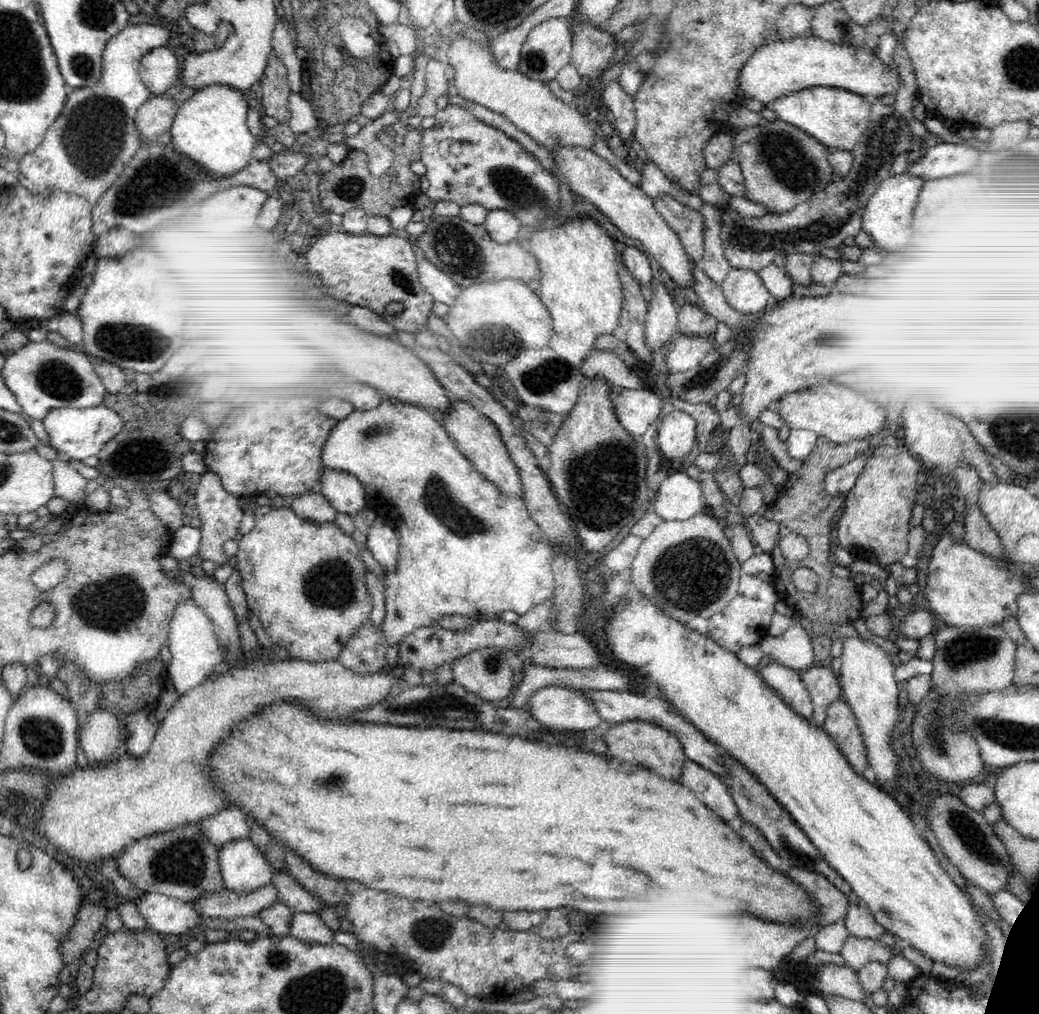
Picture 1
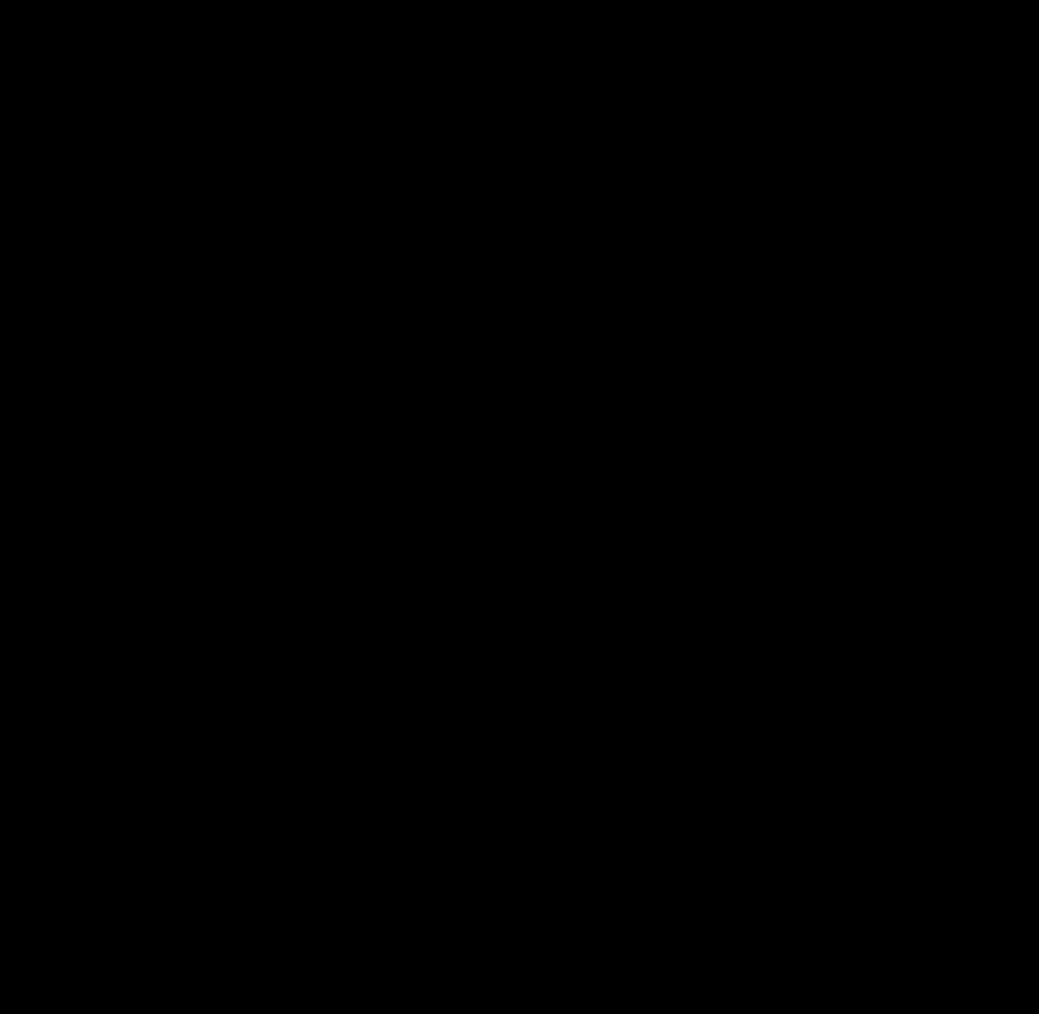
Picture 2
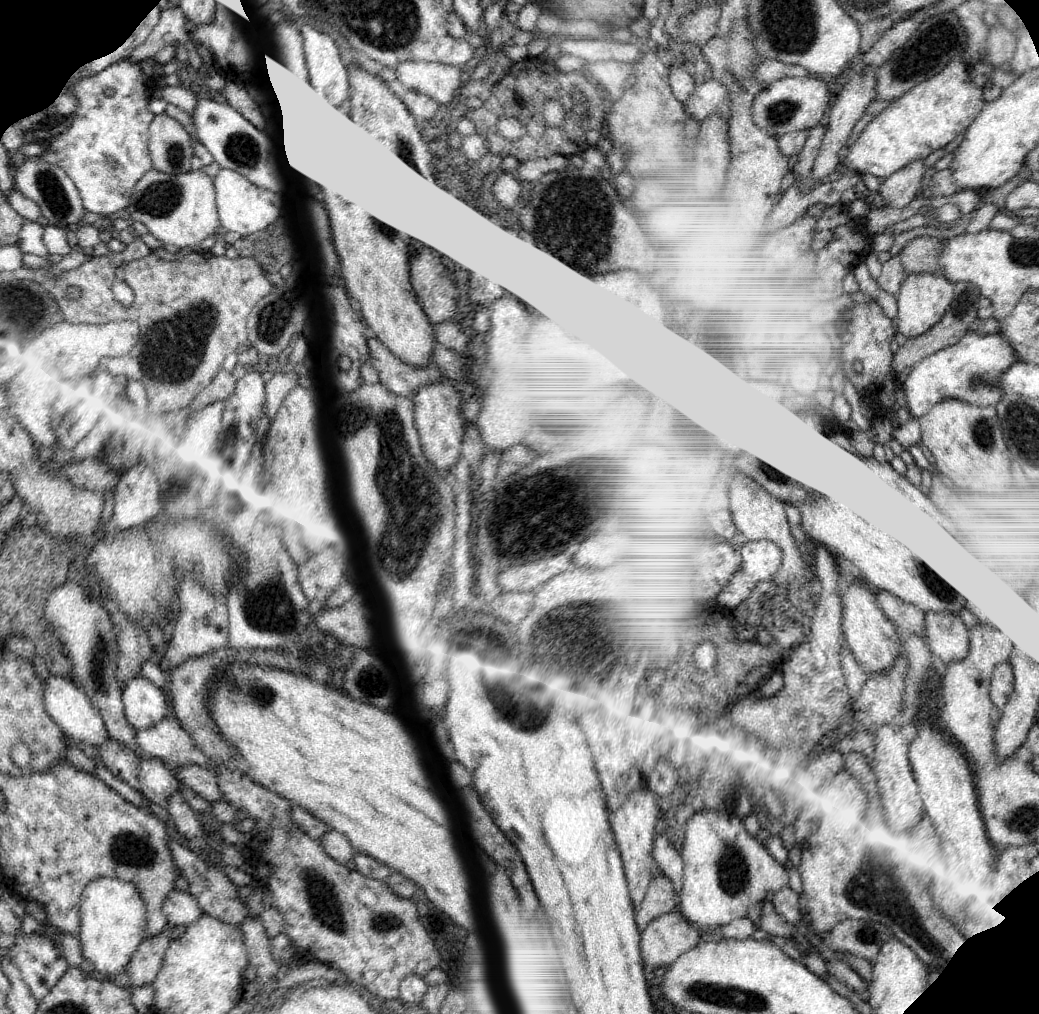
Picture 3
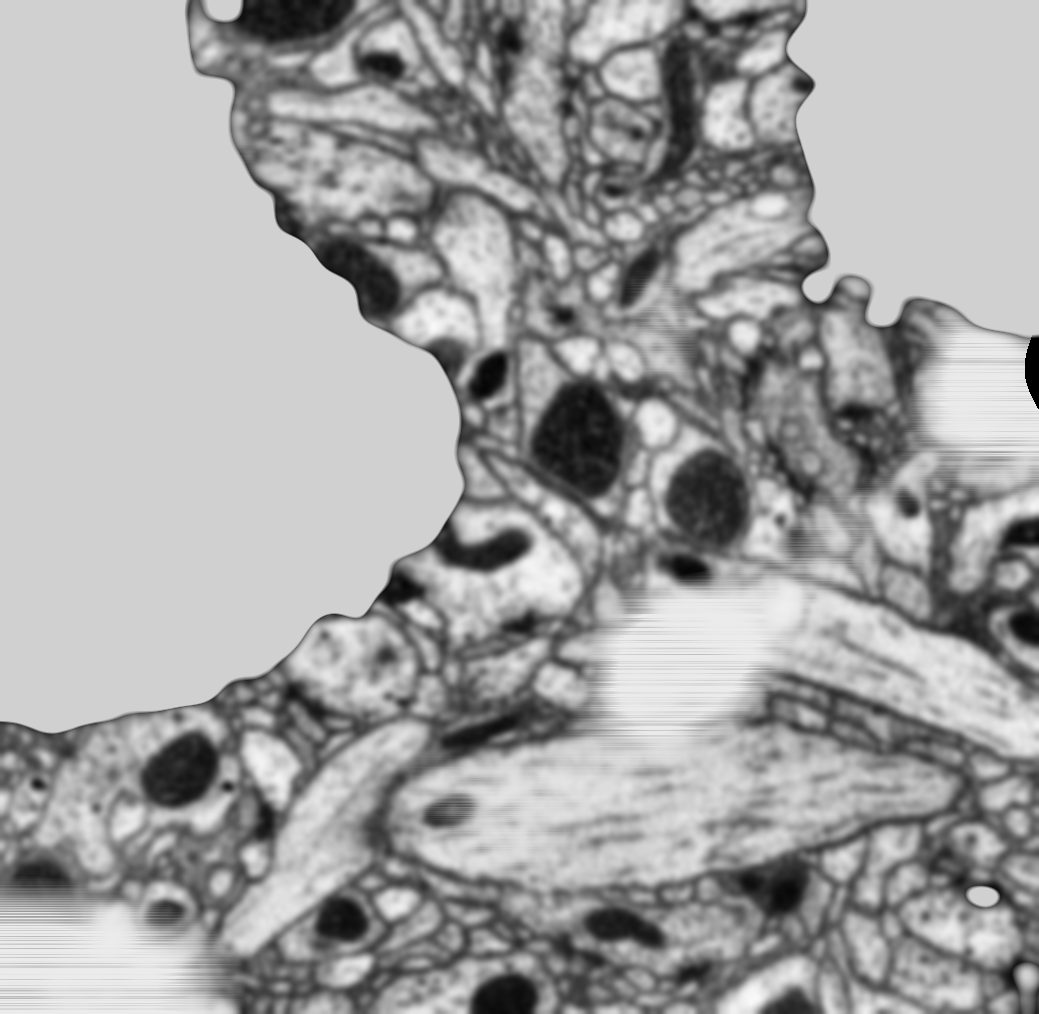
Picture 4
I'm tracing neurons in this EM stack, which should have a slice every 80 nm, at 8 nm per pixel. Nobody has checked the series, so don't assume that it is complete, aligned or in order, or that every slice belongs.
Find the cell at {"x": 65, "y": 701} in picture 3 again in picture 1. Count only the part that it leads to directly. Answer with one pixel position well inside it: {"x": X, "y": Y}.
{"x": 163, "y": 915}

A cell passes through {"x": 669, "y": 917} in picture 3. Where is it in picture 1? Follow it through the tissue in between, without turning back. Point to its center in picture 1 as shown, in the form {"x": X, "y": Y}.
{"x": 840, "y": 724}

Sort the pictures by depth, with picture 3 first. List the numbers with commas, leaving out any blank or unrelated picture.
3, 4, 1

